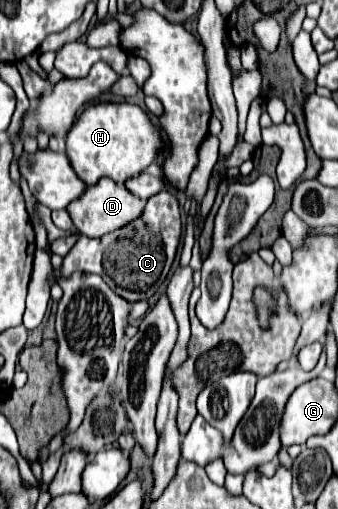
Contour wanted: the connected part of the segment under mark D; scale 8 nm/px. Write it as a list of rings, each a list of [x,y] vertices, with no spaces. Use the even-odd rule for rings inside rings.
[[[103,177],[97,185],[91,185],[85,193],[85,197],[81,197],[81,201],[73,201],[73,205],[69,205],[69,215],[75,223],[75,227],[87,235],[87,237],[103,237],[111,231],[117,231],[125,225],[129,225],[131,221],[135,221],[137,217],[141,217],[145,209],[145,201],[135,197],[125,185],[115,183],[109,177]]]

